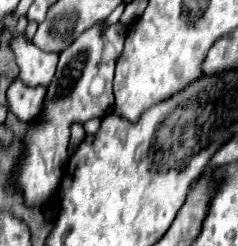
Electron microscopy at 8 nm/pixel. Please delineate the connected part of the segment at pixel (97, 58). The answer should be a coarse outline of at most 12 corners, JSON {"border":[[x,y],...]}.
{"border":[[94,25],[64,53],[16,173],[44,205],[72,123],[112,111],[126,27]]}

